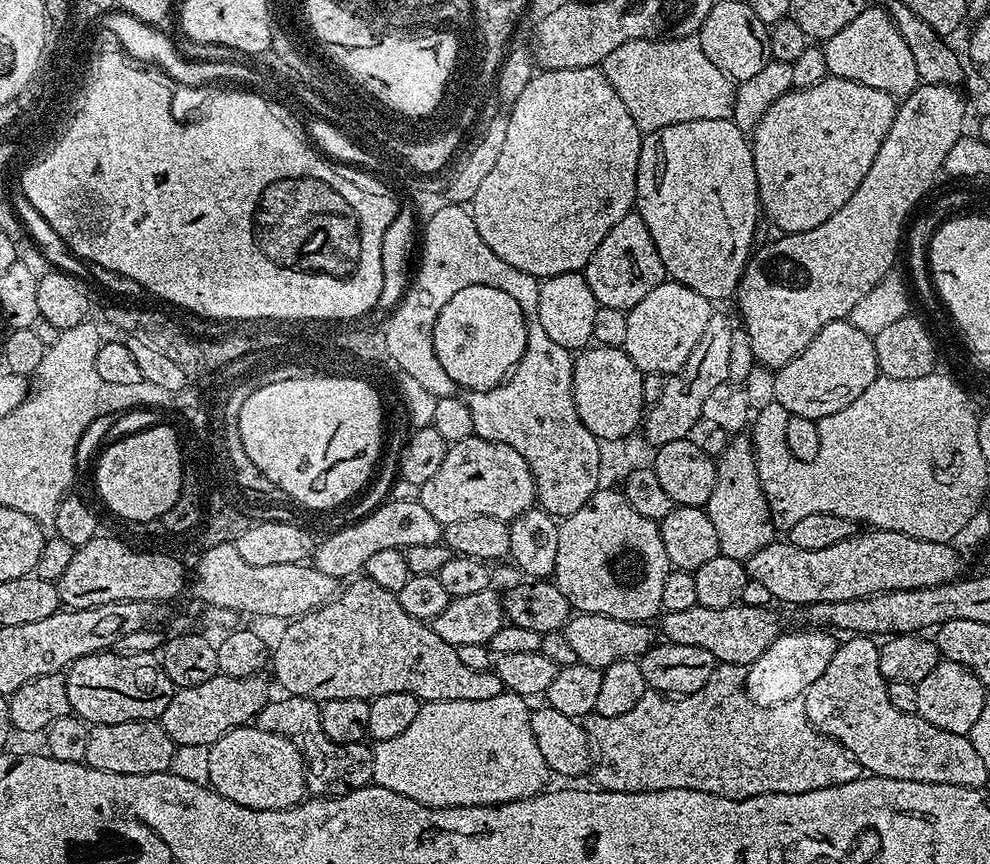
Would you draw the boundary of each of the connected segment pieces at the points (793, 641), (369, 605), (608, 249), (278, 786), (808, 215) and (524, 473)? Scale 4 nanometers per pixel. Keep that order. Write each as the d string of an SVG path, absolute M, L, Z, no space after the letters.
M816 626L801 627L801 632L781 631L779 636L766 646L766 650L753 664L747 665L744 690L758 706L774 706L791 701L828 664L834 647L833 633Z
M356 578L339 589L338 594L325 601L317 608L309 612L303 612L300 616L289 619L288 624L280 632L280 637L276 640L276 649L270 652L270 668L276 675L278 683L284 687L283 691L290 696L310 696L317 702L323 702L330 698L358 698L359 700L371 701L374 696L381 696L387 692L409 692L414 694L416 699L421 702L430 700L477 700L478 698L490 698L498 693L505 691L504 683L496 676L495 671L489 669L474 670L471 666L462 666L462 661L456 653L456 645L448 644L438 634L434 634L431 623L412 617L399 605L397 593L386 590L373 580L367 578Z
M626 212L610 226L582 274L599 307L621 310L632 308L653 286L665 279L662 258L658 258L654 238L650 238L650 230L646 230L646 222L642 222L639 212Z
M237 726L223 732L207 745L207 783L222 798L238 802L238 806L266 810L288 808L306 796L304 757L282 734L259 726Z
M829 75L809 88L782 93L755 123L750 132L752 170L758 208L780 227L781 233L805 232L845 204L874 162L896 117L897 101L892 93L874 90L858 82Z
M473 434L449 443L440 465L419 485L418 492L420 504L442 526L467 516L493 516L510 522L533 507L536 483L518 450Z

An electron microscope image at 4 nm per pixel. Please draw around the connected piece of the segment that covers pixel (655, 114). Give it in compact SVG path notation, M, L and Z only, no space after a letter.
M657 38L654 40L630 40L625 44L618 46L616 50L610 50L610 54L604 59L602 71L606 79L610 82L610 86L614 86L614 90L618 94L618 98L622 98L622 102L626 106L626 110L630 114L630 118L634 118L634 122L640 127L641 133L656 132L662 126L670 126L678 122L690 122L691 120L701 120L702 118L714 118L715 120L727 120L733 115L733 81L725 75L722 70L718 70L718 66L714 66L714 62L710 62L710 58L706 58L706 54L700 48L699 39L692 40L672 40L676 38Z

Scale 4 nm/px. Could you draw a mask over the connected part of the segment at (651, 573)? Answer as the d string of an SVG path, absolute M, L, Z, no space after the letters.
M601 487L593 492L591 498L586 503L578 506L578 510L574 510L569 516L565 516L559 521L556 529L556 561L553 564L551 575L554 577L554 583L558 586L558 590L562 590L562 594L566 594L569 605L576 612L593 612L594 614L602 614L610 618L618 618L619 620L644 622L650 619L648 617L652 615L655 617L661 611L662 582L664 581L665 574L670 570L670 565L666 558L666 548L662 546L660 538L660 527L657 521L638 514L638 510L634 510L634 506L630 506L630 502L626 502L623 491L616 490L616 492L611 492L610 489L603 488Z

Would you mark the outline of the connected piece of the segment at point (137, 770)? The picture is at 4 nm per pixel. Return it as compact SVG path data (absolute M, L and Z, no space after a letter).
M129 718L113 724L92 724L86 738L86 754L83 763L98 770L110 770L120 774L144 774L166 772L171 766L171 754L175 745L152 718Z

